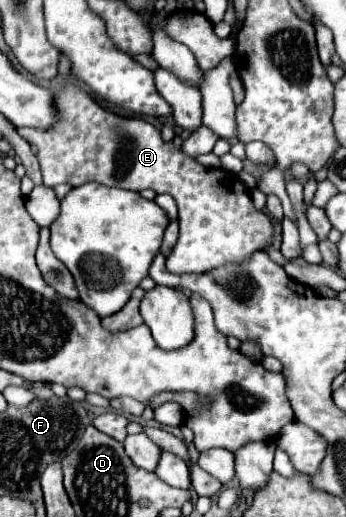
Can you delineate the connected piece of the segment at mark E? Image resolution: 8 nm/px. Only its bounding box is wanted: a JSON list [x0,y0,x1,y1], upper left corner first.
[18,84,272,274]

